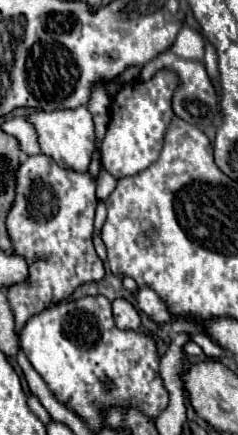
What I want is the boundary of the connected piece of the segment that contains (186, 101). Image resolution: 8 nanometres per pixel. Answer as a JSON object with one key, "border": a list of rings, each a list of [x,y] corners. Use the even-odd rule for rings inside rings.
{"border":[[[162,53],[160,57],[156,57],[154,61],[150,61],[142,73],[140,73],[140,79],[150,79],[158,69],[174,69],[178,75],[180,75],[180,87],[178,91],[174,93],[174,101],[172,101],[172,107],[174,107],[174,113],[184,119],[186,123],[190,125],[196,125],[200,129],[204,129],[204,125],[220,125],[222,121],[222,113],[220,113],[220,107],[218,107],[218,95],[216,95],[216,89],[210,81],[210,77],[206,75],[206,69],[200,61],[186,61],[186,59],[180,59],[172,53]]]}

